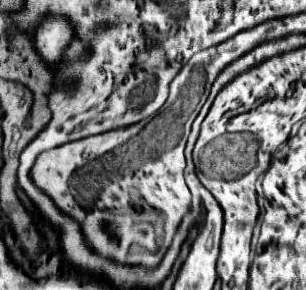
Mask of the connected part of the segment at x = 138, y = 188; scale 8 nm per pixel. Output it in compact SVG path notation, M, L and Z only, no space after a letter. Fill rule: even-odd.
M239 32L217 46L193 54L183 66L183 72L173 78L169 98L153 118L43 152L31 170L33 180L63 212L79 220L89 242L93 236L97 238L103 254L113 260L117 258L121 264L155 268L191 204L191 192L183 180L183 150L191 122L207 100L217 74L221 74L229 62L241 58L241 54L253 50L253 46L261 46L261 42L263 32ZM107 220L119 220L123 226L131 226L133 232L123 234L123 238L115 234L95 234L105 228ZM157 234L165 234L165 242L161 242Z

